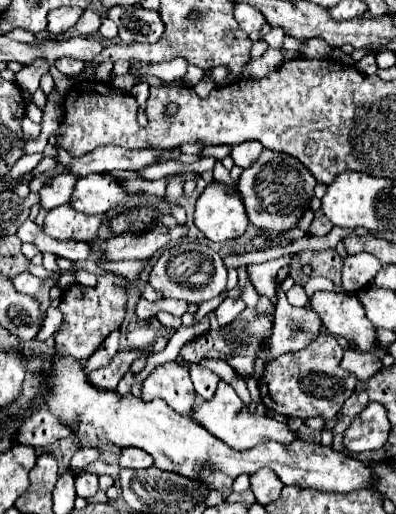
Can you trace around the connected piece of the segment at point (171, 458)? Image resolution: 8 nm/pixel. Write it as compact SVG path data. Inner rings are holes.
M26 358L26 368L32 372L42 372L44 378L50 382L50 402L48 408L52 414L60 416L62 420L78 426L76 430L76 446L102 446L102 444L118 444L136 446L152 454L154 464L162 470L172 470L188 478L196 478L208 482L212 490L228 492L232 482L238 474L254 474L260 468L270 468L284 484L306 486L322 492L354 492L360 488L374 488L374 470L370 464L350 458L342 452L334 452L330 446L314 444L310 440L298 440L292 446L284 448L278 442L266 442L256 448L238 452L218 442L204 426L198 426L194 418L182 416L166 402L152 400L142 402L142 398L134 398L132 394L118 400L116 392L100 392L88 384L84 374L84 366L72 358L60 358L52 362L52 358ZM78 416L78 424L76 424Z

